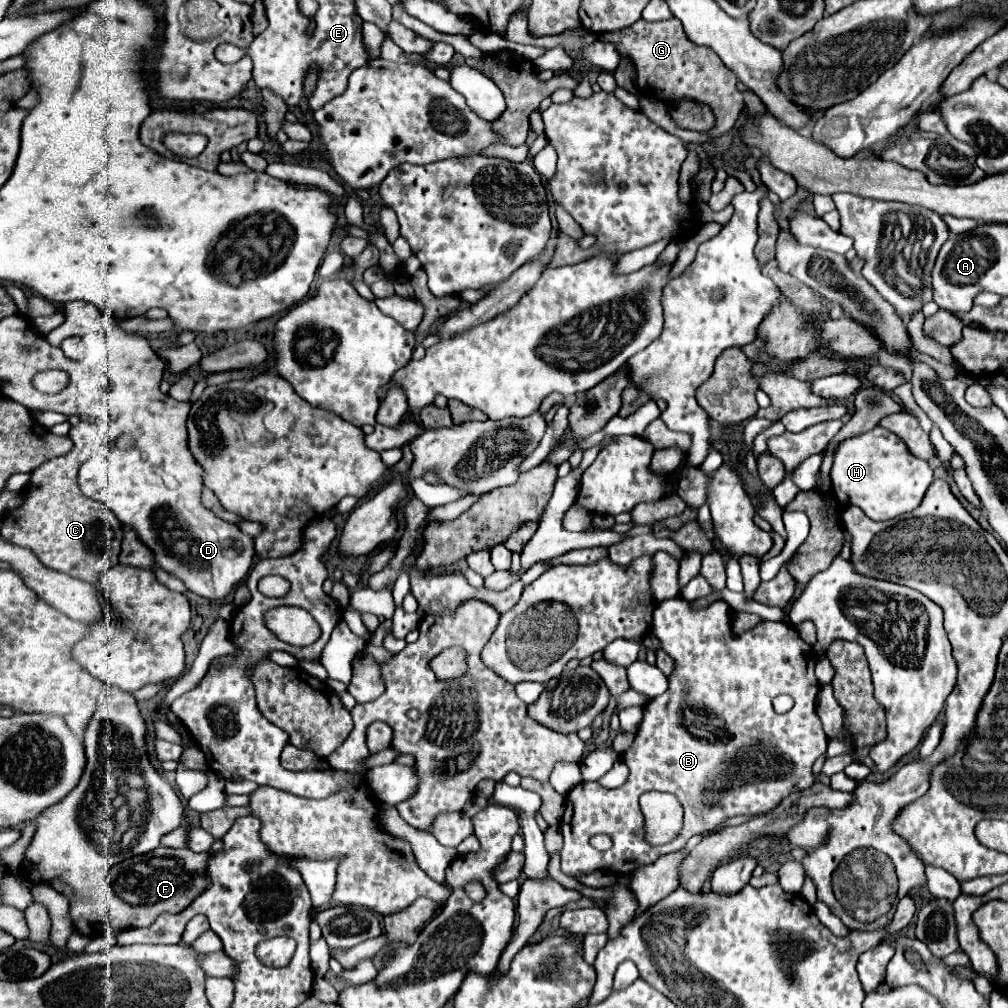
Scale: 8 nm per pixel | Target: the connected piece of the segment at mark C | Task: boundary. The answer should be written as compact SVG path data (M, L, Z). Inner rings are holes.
M81 420L69 430L69 436L73 440L73 450L43 462L31 472L31 480L21 492L25 498L23 504L3 514L1 536L17 546L29 548L47 568L97 584L105 570L119 564L117 556L121 552L123 528L107 506L83 496L77 486L79 466L91 456L93 446L103 440L99 424Z

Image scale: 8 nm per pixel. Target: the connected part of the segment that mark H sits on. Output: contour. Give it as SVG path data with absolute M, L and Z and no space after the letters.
M875 426L857 438L845 440L837 452L831 468L833 492L841 504L859 506L871 520L883 522L917 508L933 482L933 470L925 460L909 454L907 446L885 428Z

